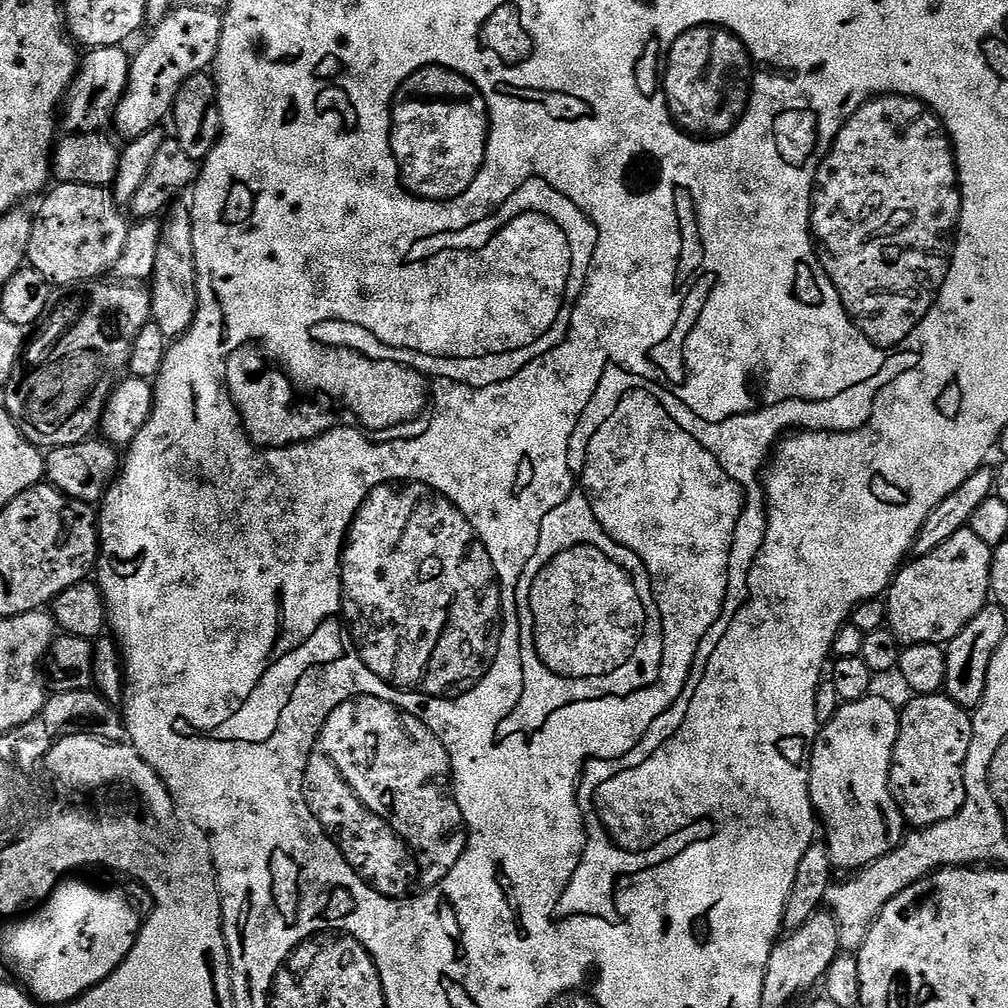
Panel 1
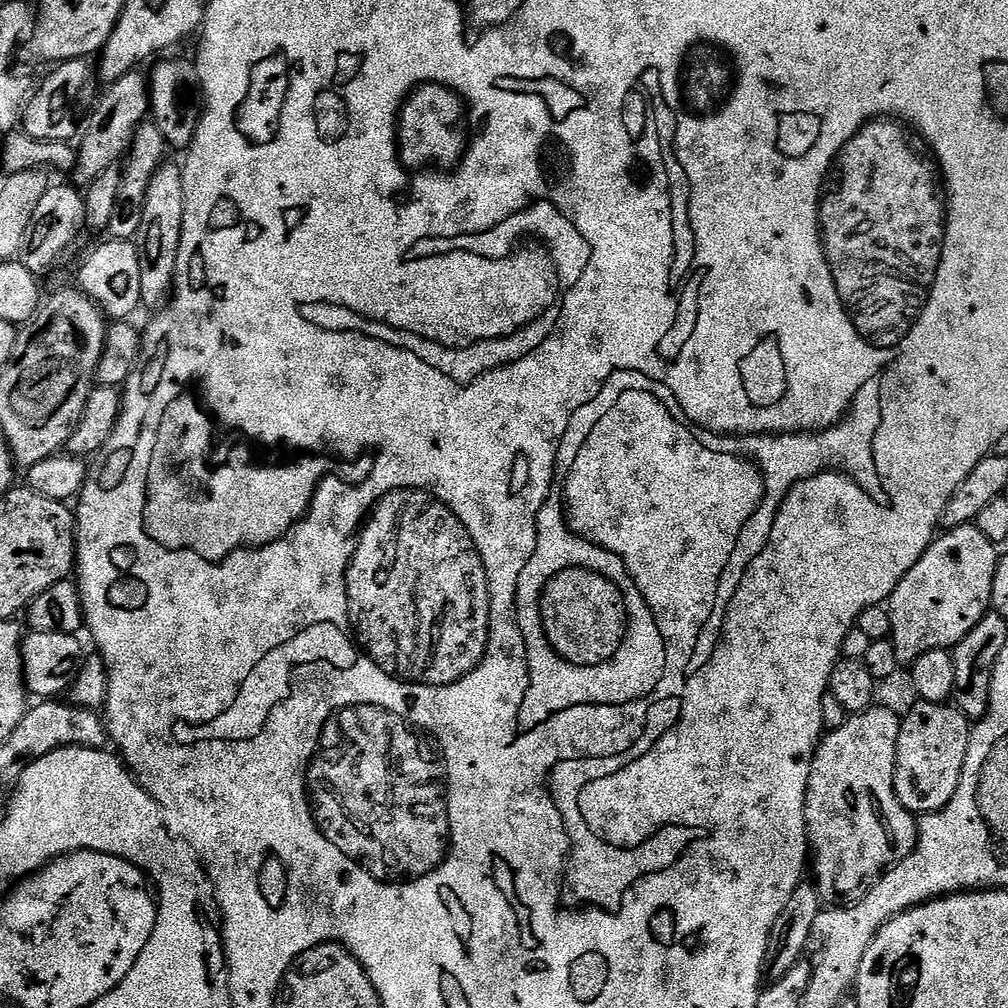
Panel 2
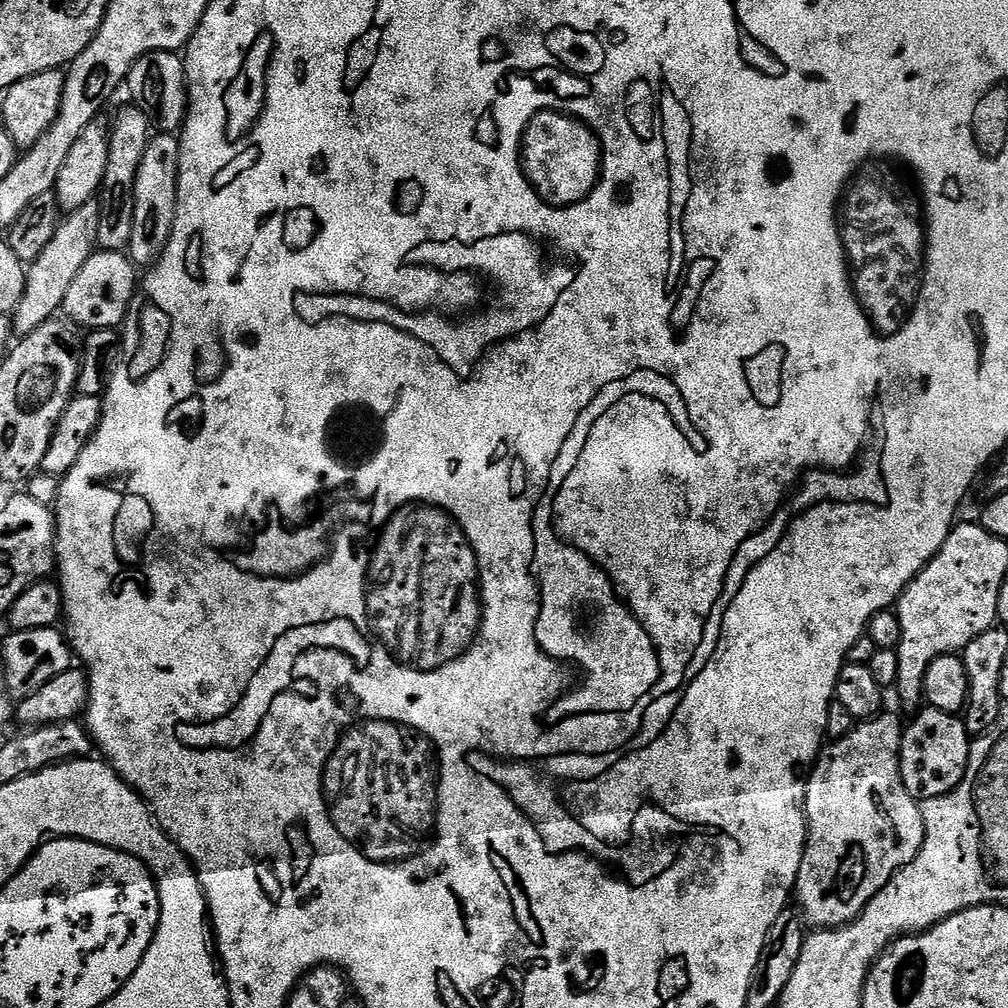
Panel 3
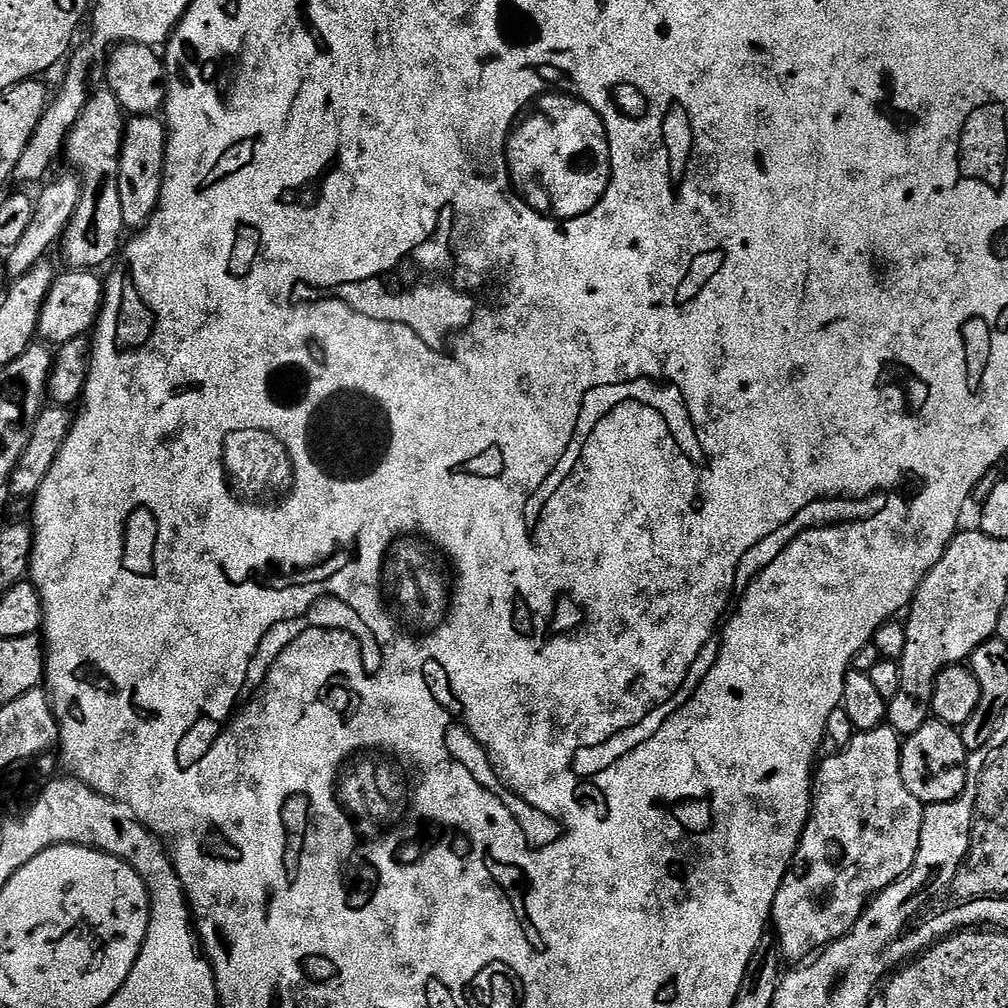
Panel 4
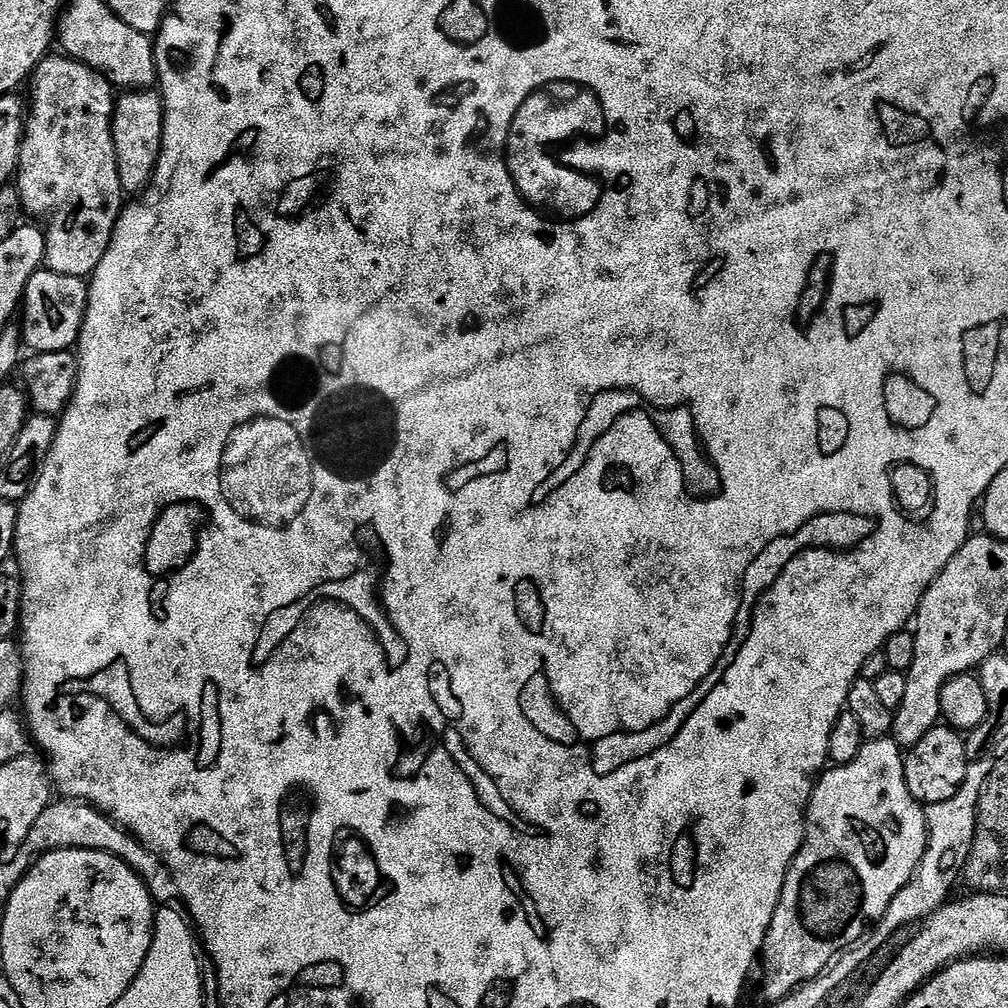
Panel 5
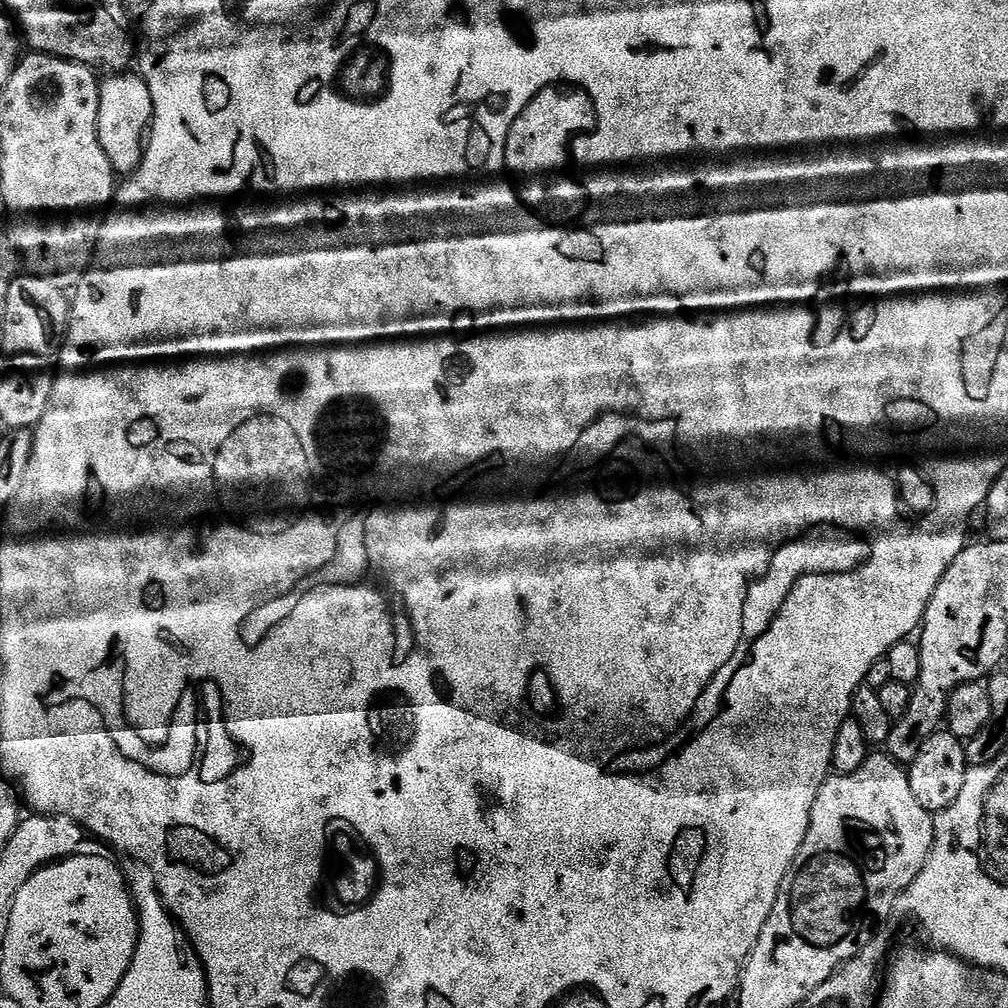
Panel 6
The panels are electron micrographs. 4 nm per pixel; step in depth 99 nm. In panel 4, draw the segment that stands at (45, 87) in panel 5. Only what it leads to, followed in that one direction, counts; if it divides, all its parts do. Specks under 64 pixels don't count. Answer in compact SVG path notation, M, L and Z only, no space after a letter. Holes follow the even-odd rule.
M100 90L89 100L86 110L78 118L78 122L72 127L72 133L68 135L66 145L66 160L73 164L83 185L84 193L80 199L78 210L74 218L68 223L67 230L62 237L62 247L64 246L64 256L69 260L71 267L76 270L100 270L100 267L111 258L117 255L121 247L122 239L120 235L126 229L126 221L122 218L122 202L120 201L120 191L118 182L120 181L120 148L124 145L124 125L126 123L126 113L118 102L114 93L107 90Z

